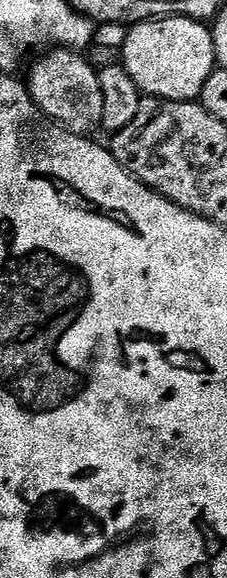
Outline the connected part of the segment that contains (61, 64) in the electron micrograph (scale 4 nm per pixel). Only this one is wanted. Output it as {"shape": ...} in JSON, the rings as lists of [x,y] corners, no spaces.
{"shape":[[[60,47],[42,52],[33,66],[30,64],[27,88],[38,110],[48,120],[57,122],[71,133],[93,135],[101,129],[103,119],[103,87],[99,87],[98,70],[84,61],[80,52]]]}

